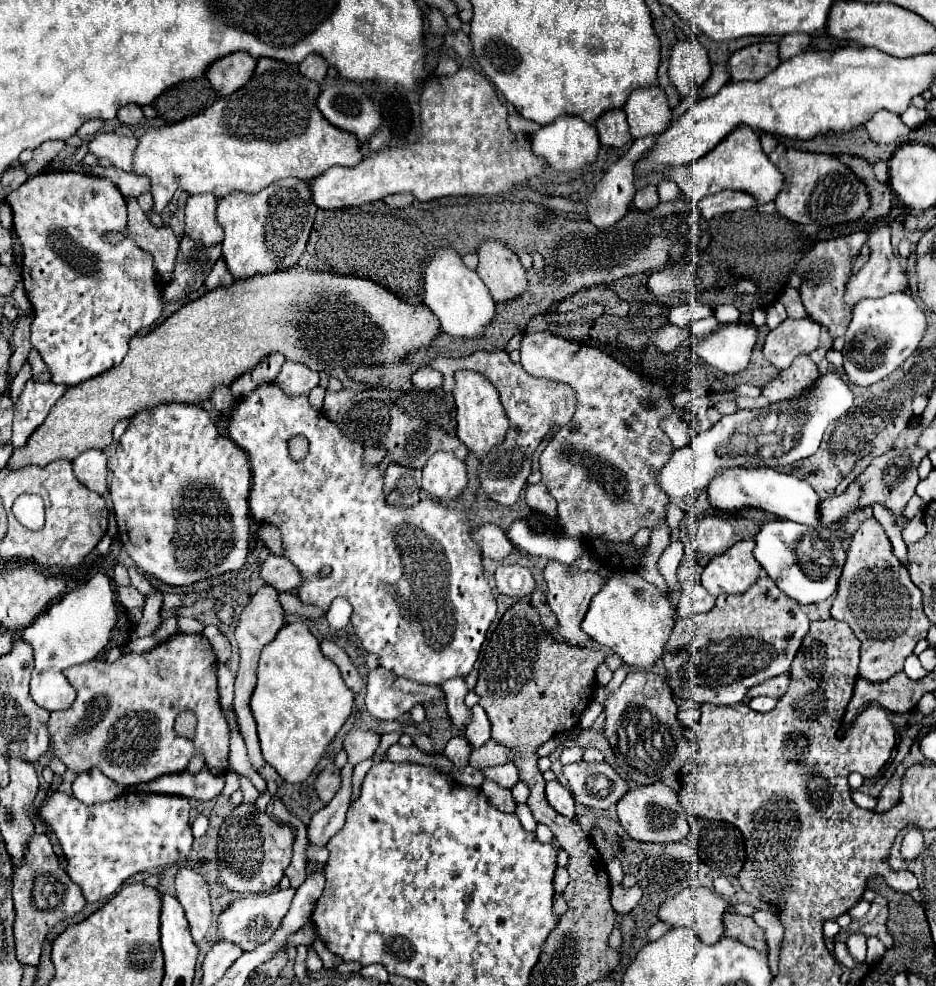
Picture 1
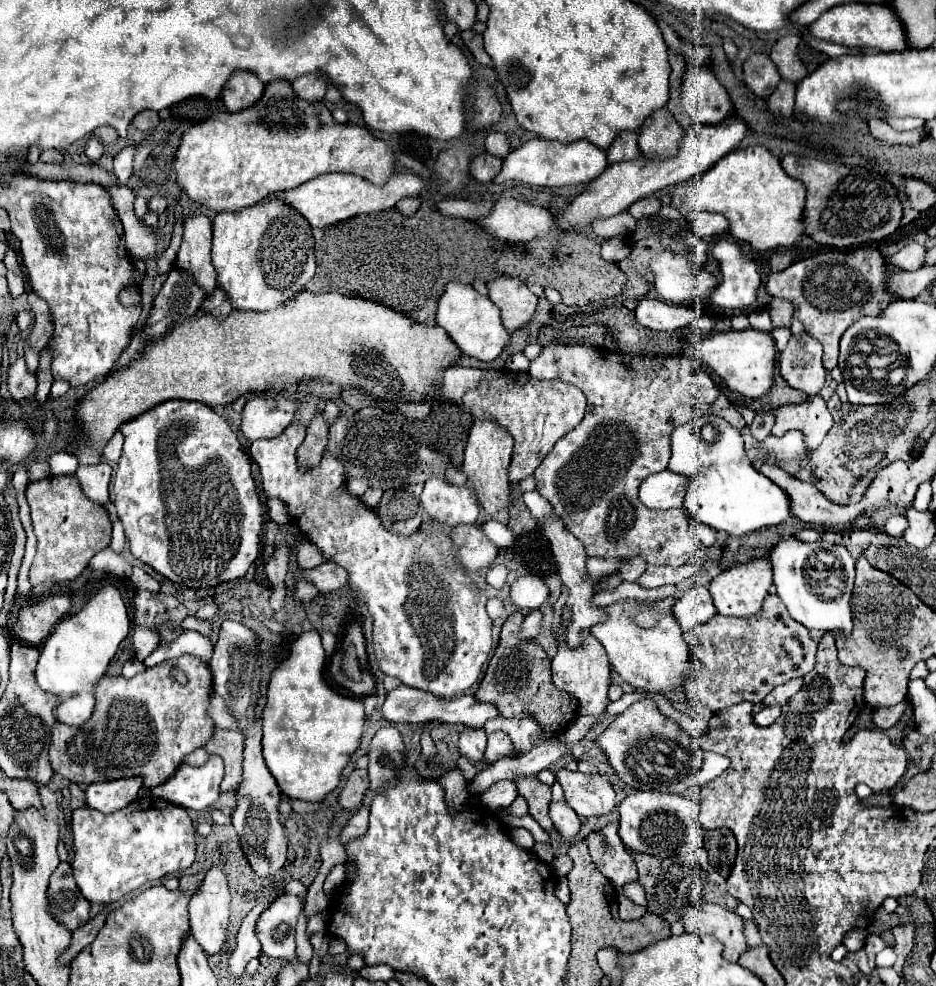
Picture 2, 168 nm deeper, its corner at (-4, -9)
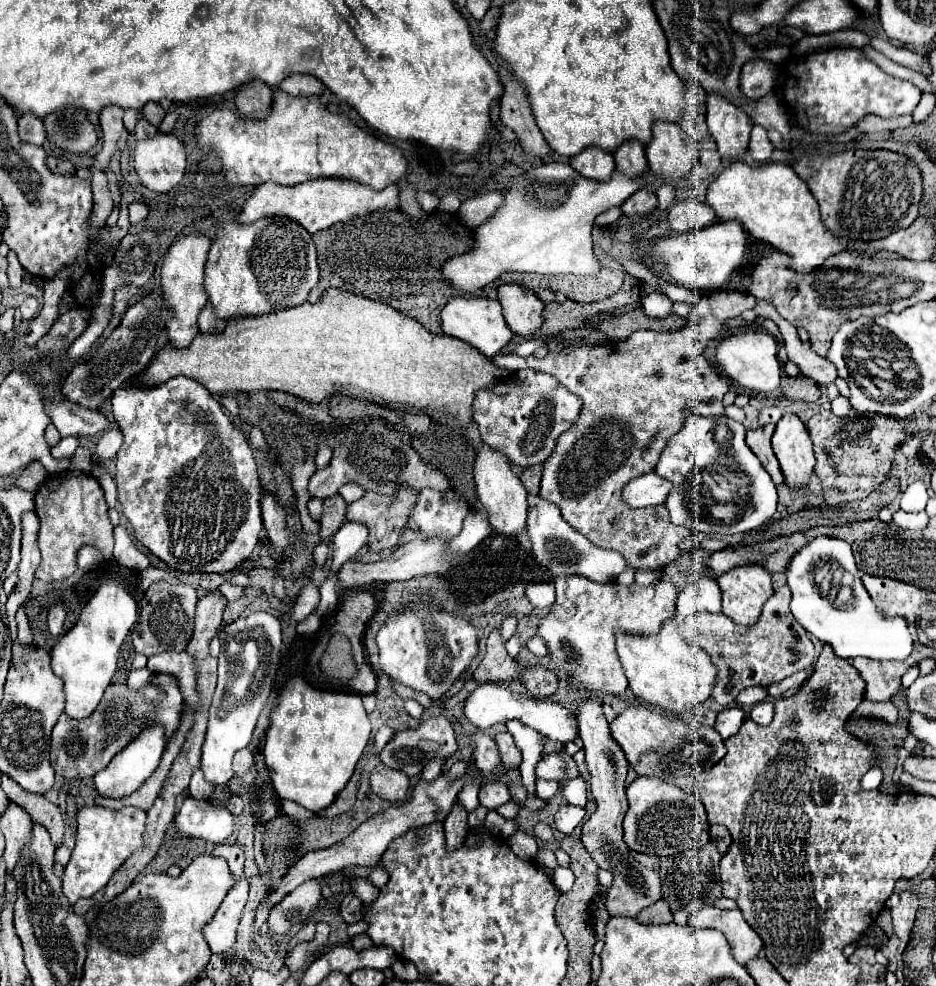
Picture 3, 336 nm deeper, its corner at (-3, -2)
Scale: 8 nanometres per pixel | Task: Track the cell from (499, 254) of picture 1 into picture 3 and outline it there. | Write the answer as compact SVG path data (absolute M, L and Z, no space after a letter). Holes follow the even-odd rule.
M509 283L497 289L503 317L509 329L517 335L531 335L541 327L541 311L545 303L529 289Z

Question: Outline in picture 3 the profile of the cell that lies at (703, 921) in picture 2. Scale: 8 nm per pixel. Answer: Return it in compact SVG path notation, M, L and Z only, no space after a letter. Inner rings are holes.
M707 905L703 909L699 909L697 913L693 913L689 917L689 923L695 927L711 927L721 931L733 951L733 957L737 959L737 963L745 965L749 959L753 959L759 949L763 947L761 937L747 925L747 921L743 919L739 909L733 911L725 911L725 909L717 909L715 905Z

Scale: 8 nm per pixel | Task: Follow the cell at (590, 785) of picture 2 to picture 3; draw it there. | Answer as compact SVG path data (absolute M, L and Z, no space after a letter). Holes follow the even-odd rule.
M543 755L535 767L535 775L539 779L563 781L565 777L565 761L559 755Z

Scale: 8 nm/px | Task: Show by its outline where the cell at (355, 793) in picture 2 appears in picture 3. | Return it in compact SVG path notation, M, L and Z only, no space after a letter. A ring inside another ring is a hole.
M377 765L369 775L371 791L387 801L403 801L409 791L409 779L403 771L389 769L385 765Z

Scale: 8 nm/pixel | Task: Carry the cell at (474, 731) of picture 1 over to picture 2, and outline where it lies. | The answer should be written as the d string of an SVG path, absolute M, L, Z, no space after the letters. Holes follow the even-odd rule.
M494 732L488 736L488 748L486 748L486 758L484 758L488 764L498 762L500 758L514 758L514 754L516 752L508 734Z

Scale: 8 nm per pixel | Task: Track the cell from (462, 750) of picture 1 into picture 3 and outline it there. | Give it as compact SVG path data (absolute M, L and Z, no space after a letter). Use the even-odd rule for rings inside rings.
M455 803L445 819L445 839L447 839L447 847L453 849L453 847L459 847L459 843L463 843L465 835L467 835L467 811Z

